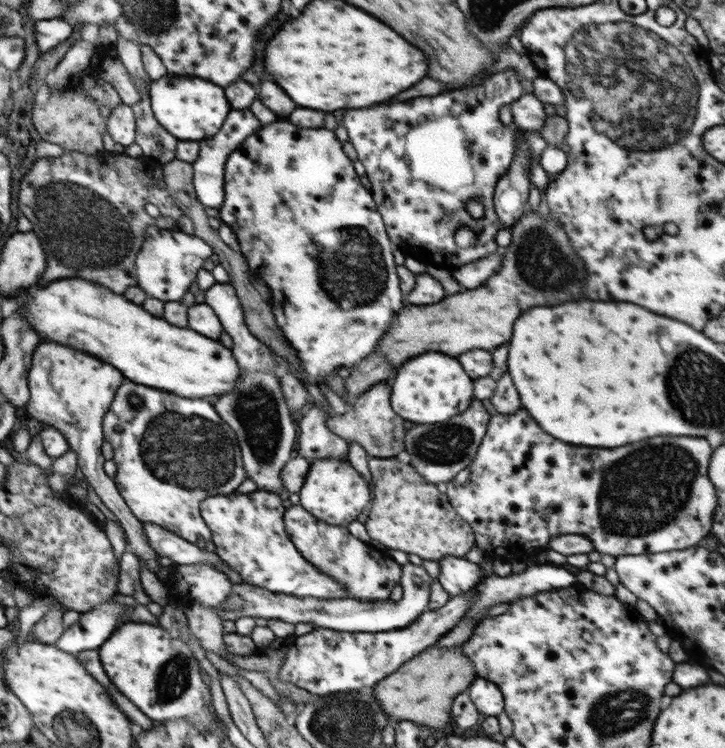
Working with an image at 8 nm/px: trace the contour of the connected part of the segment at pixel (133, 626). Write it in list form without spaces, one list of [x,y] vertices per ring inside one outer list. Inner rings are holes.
[[[128,621],[114,631],[98,652],[112,684],[154,722],[162,724],[184,718],[192,728],[208,732],[216,720],[210,687],[198,672],[196,658],[182,640],[172,638],[162,627]]]

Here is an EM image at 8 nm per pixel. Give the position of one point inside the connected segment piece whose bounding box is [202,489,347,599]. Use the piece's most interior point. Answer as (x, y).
(248, 530)

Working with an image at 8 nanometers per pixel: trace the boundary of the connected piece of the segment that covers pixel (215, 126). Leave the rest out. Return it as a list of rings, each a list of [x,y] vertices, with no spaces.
[[[166,73],[149,84],[151,108],[155,120],[169,134],[180,141],[202,141],[210,138],[224,124],[230,104],[220,86],[204,82],[200,78],[184,78],[185,75]]]

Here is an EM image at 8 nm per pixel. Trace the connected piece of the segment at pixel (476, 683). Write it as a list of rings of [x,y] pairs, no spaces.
[[[476,677],[467,691],[479,713],[498,716],[505,711],[504,696],[496,683]]]

